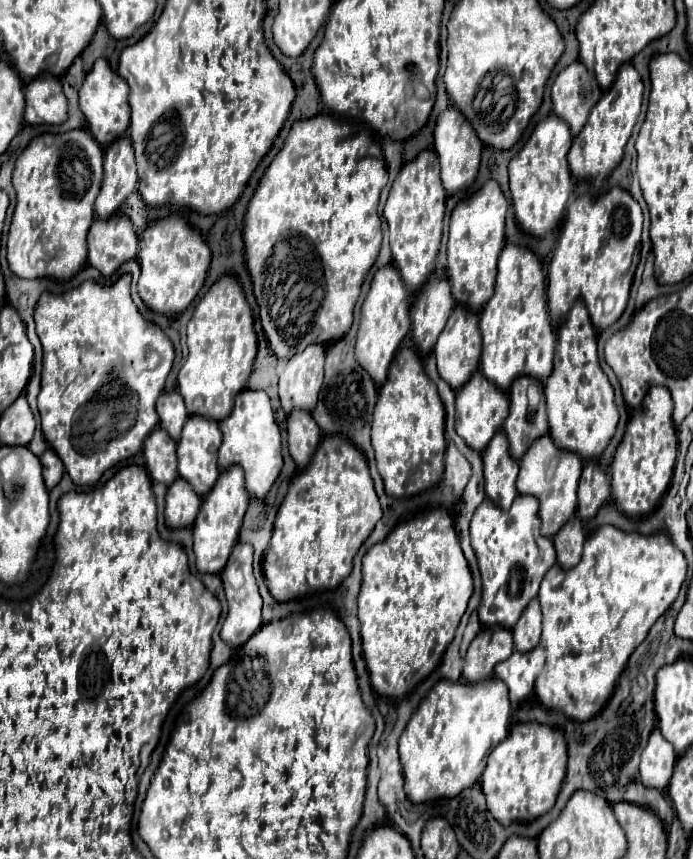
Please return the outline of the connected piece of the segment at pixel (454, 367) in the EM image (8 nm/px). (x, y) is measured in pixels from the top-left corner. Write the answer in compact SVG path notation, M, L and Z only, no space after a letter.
M456 305L452 315L448 317L446 329L440 333L438 343L434 347L434 355L438 361L438 371L444 381L448 381L450 387L458 389L462 387L462 381L466 383L470 379L470 373L478 369L480 363L480 351L482 351L482 337L478 329L478 313L468 309L468 305Z

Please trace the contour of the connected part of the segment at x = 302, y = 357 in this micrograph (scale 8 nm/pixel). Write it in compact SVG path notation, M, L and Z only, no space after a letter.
M312 343L302 353L296 353L294 357L290 357L286 367L282 369L278 389L280 389L280 403L286 413L290 413L292 409L304 409L304 411L314 409L318 401L318 393L322 389L322 379L324 379L324 351L326 349L322 343Z

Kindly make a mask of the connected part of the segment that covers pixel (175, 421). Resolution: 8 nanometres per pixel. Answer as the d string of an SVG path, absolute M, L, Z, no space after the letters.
M178 391L162 393L156 403L156 411L160 415L160 427L166 429L174 441L178 441L180 431L188 419L186 407L182 405L182 395Z

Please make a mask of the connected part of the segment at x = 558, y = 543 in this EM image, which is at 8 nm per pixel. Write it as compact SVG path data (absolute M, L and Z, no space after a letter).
M576 515L570 517L570 521L562 525L562 529L552 537L556 553L558 553L558 563L564 569L572 569L574 565L578 565L584 539L586 539L584 525L582 525L582 519Z

